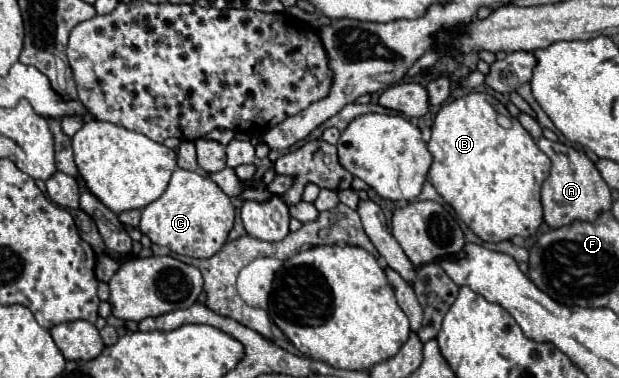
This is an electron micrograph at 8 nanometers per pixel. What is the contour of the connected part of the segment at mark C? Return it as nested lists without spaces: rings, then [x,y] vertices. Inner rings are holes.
[[[176,168],[166,192],[142,210],[140,230],[158,246],[192,258],[214,256],[226,242],[234,226],[236,210],[230,198],[204,174]]]

